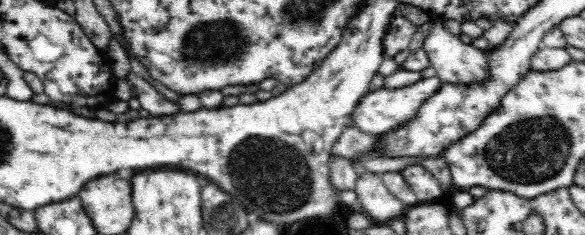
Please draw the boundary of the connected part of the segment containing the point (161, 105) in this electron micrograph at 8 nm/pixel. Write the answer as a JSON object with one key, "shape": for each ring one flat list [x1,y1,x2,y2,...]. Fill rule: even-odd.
{"shape":[[131,73,128,82,134,86,133,92,140,100,141,108,149,110,151,116,169,116,181,112,179,103,167,99,140,75]]}

